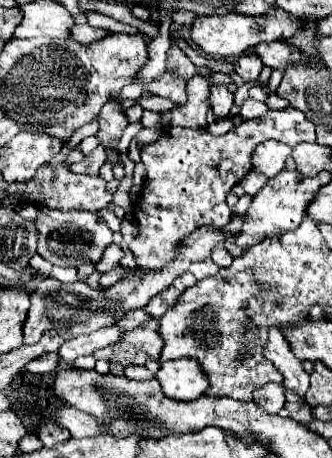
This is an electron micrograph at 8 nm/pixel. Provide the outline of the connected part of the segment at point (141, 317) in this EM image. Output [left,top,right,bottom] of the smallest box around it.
[117,309,149,331]

